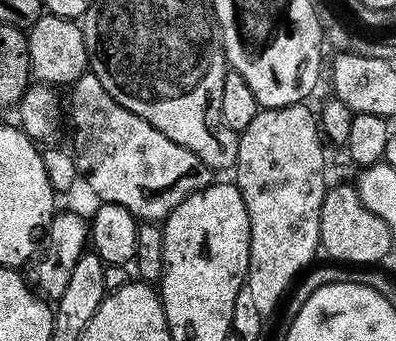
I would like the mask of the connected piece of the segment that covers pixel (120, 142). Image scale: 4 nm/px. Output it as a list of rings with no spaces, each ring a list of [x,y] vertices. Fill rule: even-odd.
[[[89,72],[79,76],[69,87],[70,108],[68,104],[68,126],[74,129],[74,148],[72,155],[78,167],[78,173],[85,180],[86,186],[103,203],[122,205],[128,209],[130,215],[139,221],[158,220],[163,221],[175,207],[183,201],[189,193],[189,180],[194,174],[194,190],[202,190],[211,185],[214,174],[210,167],[206,166],[194,152],[188,151],[183,145],[176,144],[174,140],[169,140],[148,120],[128,112],[96,80],[96,76]]]

